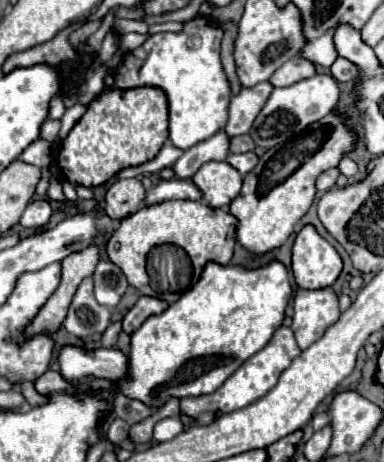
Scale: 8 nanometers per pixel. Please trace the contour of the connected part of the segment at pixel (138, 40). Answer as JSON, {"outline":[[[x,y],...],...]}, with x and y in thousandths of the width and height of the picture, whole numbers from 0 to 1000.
{"outline":[[[333,71],[333,76],[318,76],[318,80],[313,80],[313,106],[318,106],[323,115],[333,115],[333,110],[344,110],[344,106],[365,102],[375,89],[380,89],[380,76]]]}

